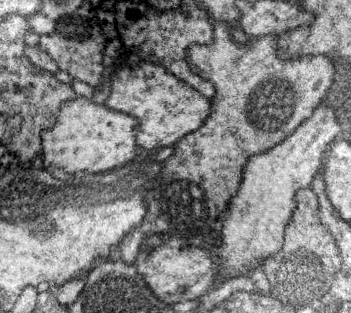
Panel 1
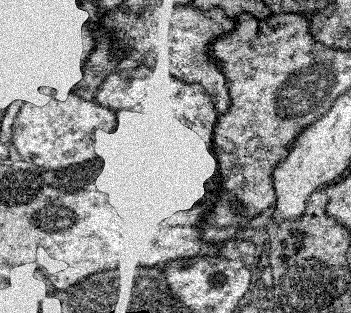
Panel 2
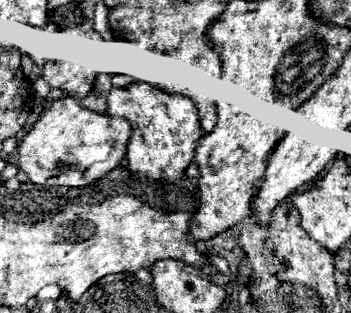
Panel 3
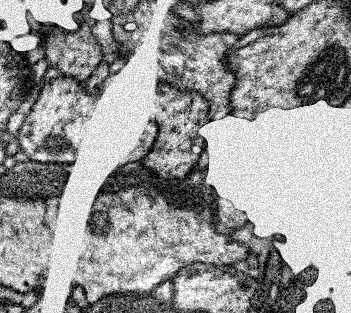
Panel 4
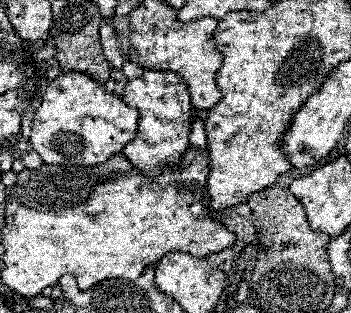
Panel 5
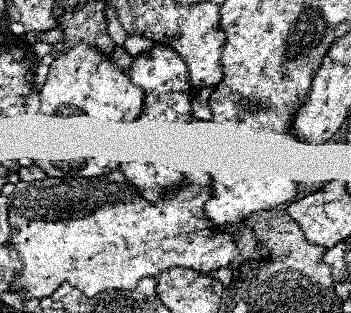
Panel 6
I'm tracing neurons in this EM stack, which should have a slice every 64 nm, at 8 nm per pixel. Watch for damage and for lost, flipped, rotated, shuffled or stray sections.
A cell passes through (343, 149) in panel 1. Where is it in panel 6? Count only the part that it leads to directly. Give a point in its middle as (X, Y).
(328, 217)

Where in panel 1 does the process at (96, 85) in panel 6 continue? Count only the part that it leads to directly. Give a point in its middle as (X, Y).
(86, 137)

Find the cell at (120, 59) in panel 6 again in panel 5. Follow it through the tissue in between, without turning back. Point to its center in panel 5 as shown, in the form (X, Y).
(116, 84)

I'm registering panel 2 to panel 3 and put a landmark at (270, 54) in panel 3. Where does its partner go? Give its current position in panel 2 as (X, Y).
(280, 69)

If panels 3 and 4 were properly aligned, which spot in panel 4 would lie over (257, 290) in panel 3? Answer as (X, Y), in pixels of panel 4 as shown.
(285, 276)

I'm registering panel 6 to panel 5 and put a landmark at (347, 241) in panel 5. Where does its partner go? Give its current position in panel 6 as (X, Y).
(347, 249)

